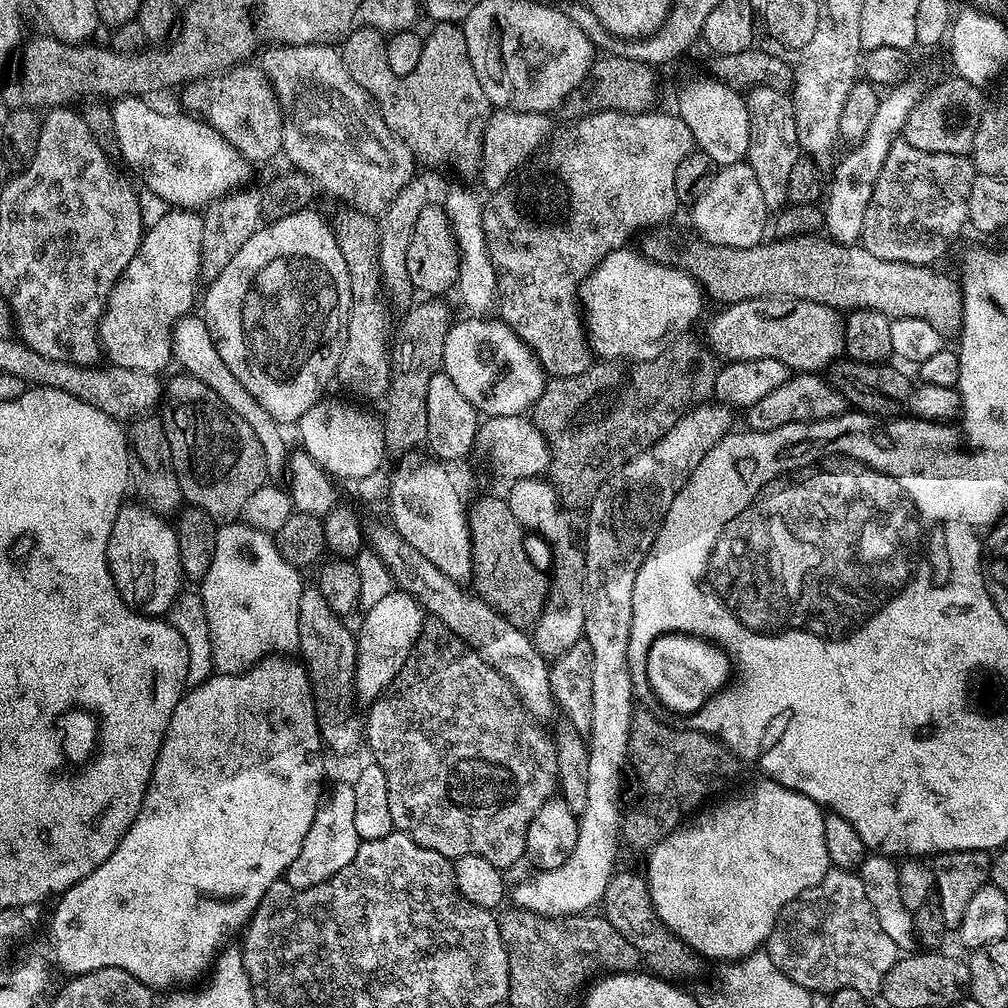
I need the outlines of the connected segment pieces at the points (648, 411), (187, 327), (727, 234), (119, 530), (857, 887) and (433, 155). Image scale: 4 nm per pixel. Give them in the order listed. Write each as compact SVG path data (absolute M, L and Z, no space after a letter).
M684 338L677 339L665 352L658 354L658 358L649 360L637 360L635 362L596 362L591 368L588 368L582 374L573 376L557 376L549 379L544 385L544 393L536 399L535 404L530 409L530 419L536 428L542 434L542 438L548 444L548 471L547 479L556 490L556 497L561 505L568 510L587 509L591 505L592 499L598 494L598 490L604 485L611 476L624 464L629 464L638 454L642 454L654 442L658 442L670 429L677 424L687 412L693 408L700 407L701 404L709 403L713 399L716 390L716 376L718 373L717 357L714 355L711 347L703 348L700 344L687 344Z
M189 314L181 317L173 325L172 355L175 363L177 365L180 363L184 367L181 369L187 375L198 378L198 382L206 382L206 386L210 386L210 390L214 390L214 394L218 394L218 398L222 398L222 402L226 402L226 406L230 406L230 410L234 410L234 414L242 414L242 418L246 418L250 430L254 430L258 442L262 442L269 481L283 481L288 467L290 447L288 448L283 434L280 433L282 425L270 414L270 410L266 410L266 406L262 406L262 402L258 402L258 398L254 398L254 394L250 394L250 390L246 390L246 386L242 386L242 382L238 382L238 378L234 378L230 366L226 366L226 362L222 362L222 354L218 354L218 346L214 346L212 335L206 326L203 315Z
M741 162L723 165L719 172L696 197L695 204L691 205L695 235L708 244L731 248L745 248L761 243L765 239L764 231L768 228L770 213L766 202L762 202L762 190L758 187L754 170L750 170L747 162Z
M125 503L118 518L114 518L110 530L110 542L106 546L108 569L114 580L118 594L128 603L135 612L153 618L163 617L172 609L172 603L182 591L182 573L180 570L180 551L176 529L165 517L157 516L155 512L141 506L139 503Z
M829 870L818 886L810 886L795 896L778 914L774 930L768 935L766 951L786 978L798 982L798 986L813 994L831 994L849 988L869 998L879 993L886 974L898 959L896 943L886 935L882 926L878 926L874 906L870 906L870 898L866 898L866 886L862 886L859 875L852 870Z
M456 22L437 23L435 27L432 33L427 33L418 74L413 75L410 80L416 92L412 92L405 77L394 74L394 70L386 66L386 36L377 28L354 30L354 34L347 36L339 49L340 57L344 59L346 70L350 70L350 78L354 78L354 82L358 82L358 86L368 92L379 108L386 126L390 126L392 133L406 145L419 163L421 160L432 168L444 168L449 164L458 175L475 177L480 170L480 147L484 141L484 131L494 106L486 98L482 82L478 82L478 74L474 74L474 66L466 50L463 27Z

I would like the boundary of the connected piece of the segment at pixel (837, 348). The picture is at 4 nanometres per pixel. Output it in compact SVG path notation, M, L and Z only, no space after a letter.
M764 296L760 300L743 300L737 304L730 304L720 310L720 313L712 320L710 344L721 357L728 356L724 358L729 361L778 358L778 362L782 362L793 373L816 374L837 363L845 355L845 321L845 317L837 309L825 304L809 300L794 300L786 296Z

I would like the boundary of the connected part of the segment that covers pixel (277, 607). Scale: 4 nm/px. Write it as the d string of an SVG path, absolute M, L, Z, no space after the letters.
M228 522L217 527L214 562L210 562L210 570L198 588L206 606L212 666L217 673L245 672L273 654L292 654L299 649L298 598L306 586L300 576L301 569L290 566L290 562L278 554L278 546L269 533L254 530L243 522Z

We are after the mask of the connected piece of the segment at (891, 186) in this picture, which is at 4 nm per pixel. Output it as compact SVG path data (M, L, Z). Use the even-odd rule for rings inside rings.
M902 138L895 140L886 154L886 162L882 162L882 174L878 174L878 182L874 182L859 243L866 250L870 250L874 258L882 258L886 262L935 265L935 260L943 258L952 238L968 224L970 186L974 186L976 175L976 168L968 156L934 154L910 146L910 142Z

